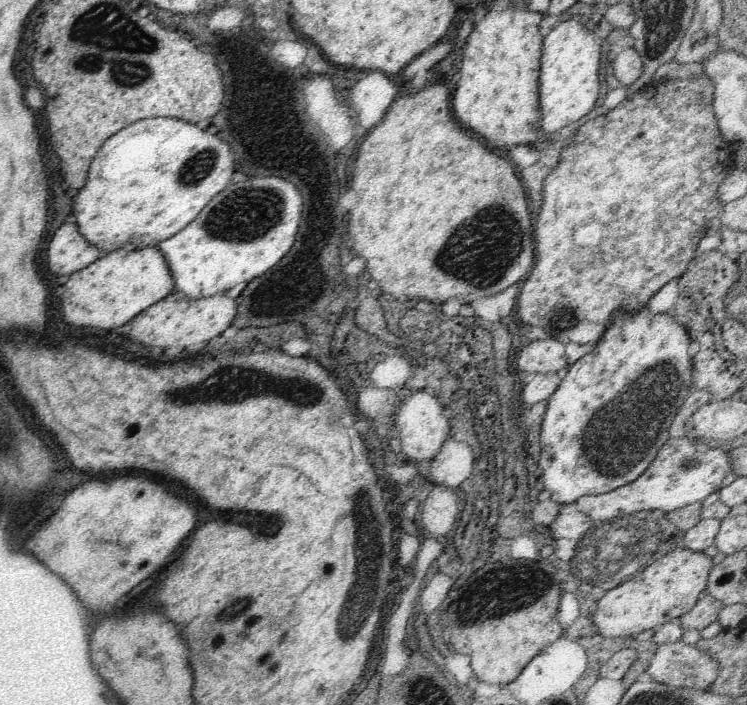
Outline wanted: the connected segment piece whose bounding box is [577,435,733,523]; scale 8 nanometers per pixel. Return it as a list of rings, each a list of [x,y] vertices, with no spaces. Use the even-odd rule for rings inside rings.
[[[687,435],[669,438],[654,462],[636,480],[612,492],[582,496],[577,500],[577,510],[600,523],[612,522],[641,510],[662,510],[667,514],[701,502],[717,492],[731,470],[730,453],[723,449],[710,448]]]

